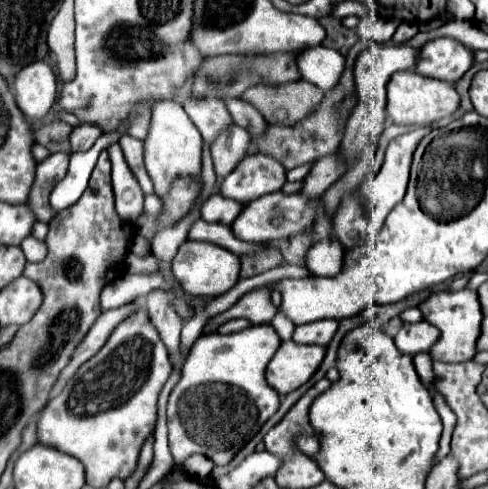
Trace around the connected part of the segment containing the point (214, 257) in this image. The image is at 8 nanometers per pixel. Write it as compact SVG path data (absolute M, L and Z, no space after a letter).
M184 242L178 248L178 254L172 260L172 274L178 280L178 284L194 296L220 296L228 292L236 282L240 274L240 258L226 248L220 248L216 244L206 244L206 242Z

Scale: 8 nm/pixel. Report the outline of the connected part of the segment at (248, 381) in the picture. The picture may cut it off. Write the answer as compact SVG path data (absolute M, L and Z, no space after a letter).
M272 324L250 326L242 332L226 336L218 332L204 334L194 342L190 356L182 368L182 378L174 386L168 400L168 442L176 466L180 466L188 456L196 452L208 456L218 466L228 464L234 458L234 454L252 438L254 428L262 428L262 424L278 410L280 396L266 382L264 372L268 362L280 348L280 342L282 340Z

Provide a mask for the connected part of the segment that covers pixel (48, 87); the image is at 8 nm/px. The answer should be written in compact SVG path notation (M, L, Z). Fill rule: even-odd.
M38 60L18 72L12 90L18 108L28 120L44 118L56 98L56 74L44 60Z

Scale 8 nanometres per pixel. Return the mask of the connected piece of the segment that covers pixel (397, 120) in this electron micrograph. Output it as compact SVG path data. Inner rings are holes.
M414 70L396 72L388 84L388 106L386 114L394 124L410 126L410 124L432 124L442 118L452 116L460 106L460 94L452 82L442 82L434 78L420 76Z

